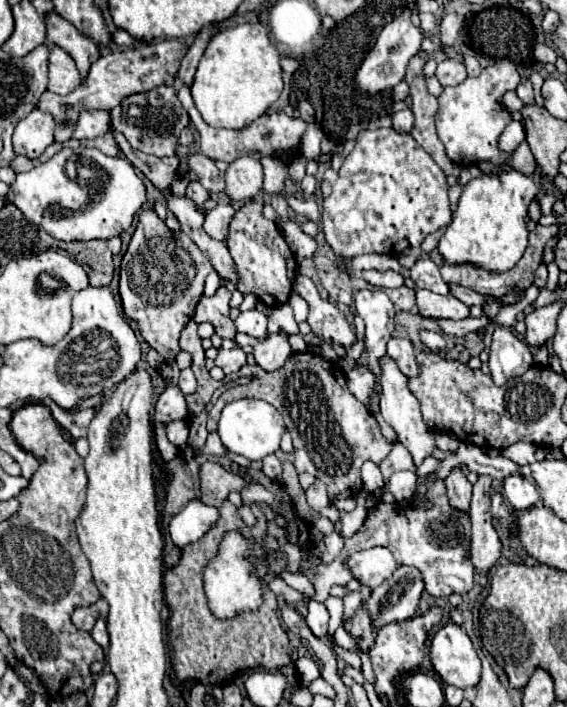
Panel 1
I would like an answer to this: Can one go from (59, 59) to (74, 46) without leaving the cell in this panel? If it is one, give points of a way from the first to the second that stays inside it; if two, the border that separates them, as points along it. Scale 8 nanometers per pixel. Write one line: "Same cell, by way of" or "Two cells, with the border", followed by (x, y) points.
Two cells, with the border (50, 46), (57, 45), (61, 47), (74, 59), (83, 82)

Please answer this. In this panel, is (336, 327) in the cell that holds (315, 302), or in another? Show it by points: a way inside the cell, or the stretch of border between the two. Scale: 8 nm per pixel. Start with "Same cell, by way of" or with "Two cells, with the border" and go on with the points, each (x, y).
Same cell, by way of (339, 316)

